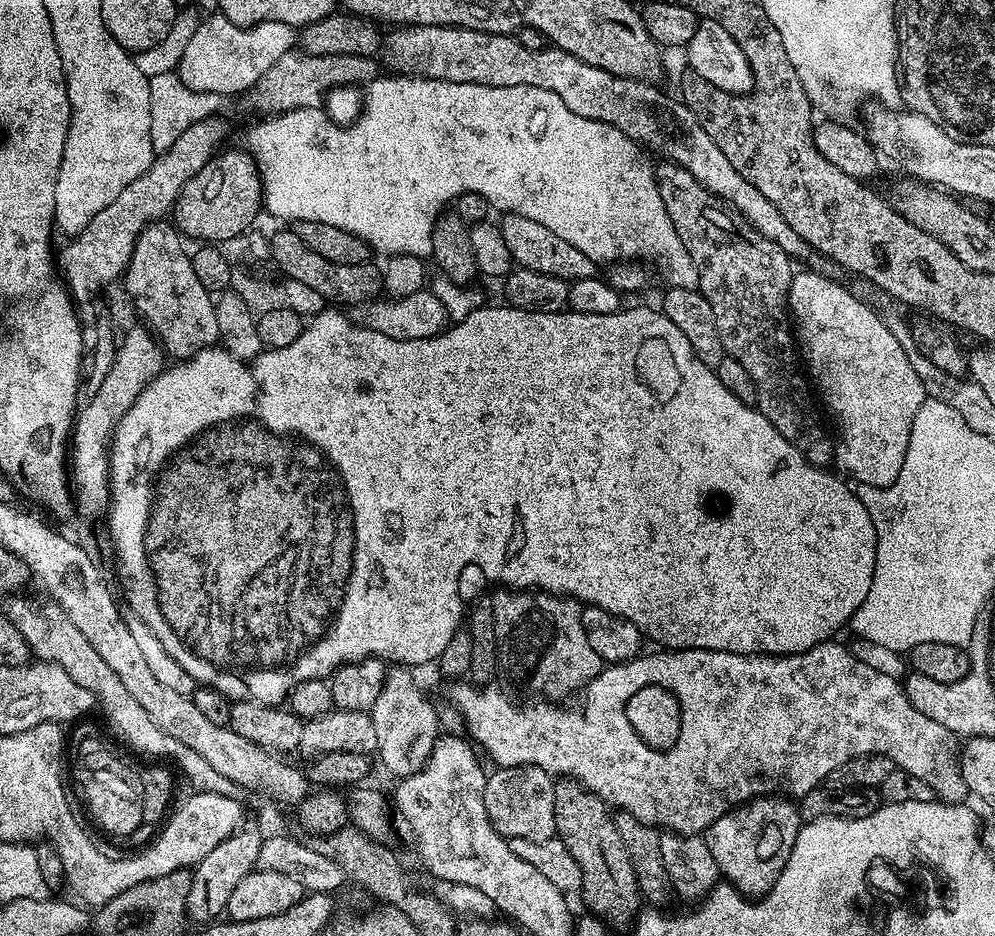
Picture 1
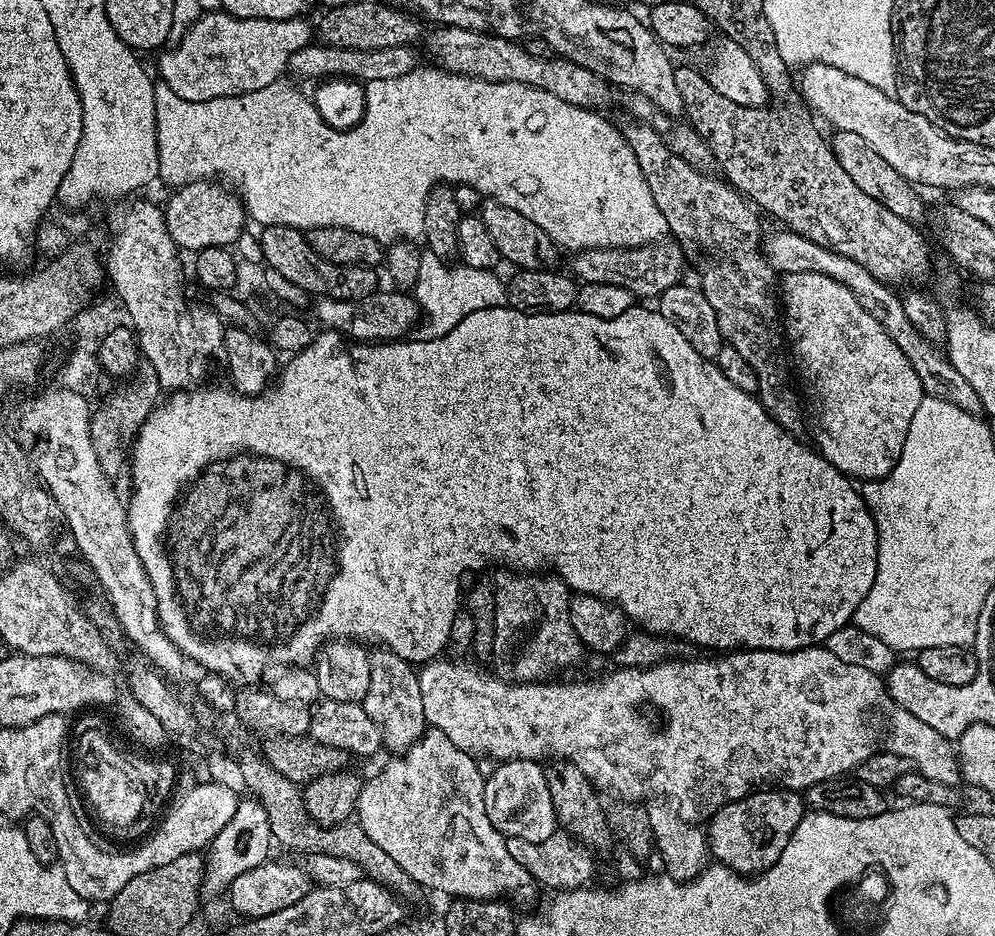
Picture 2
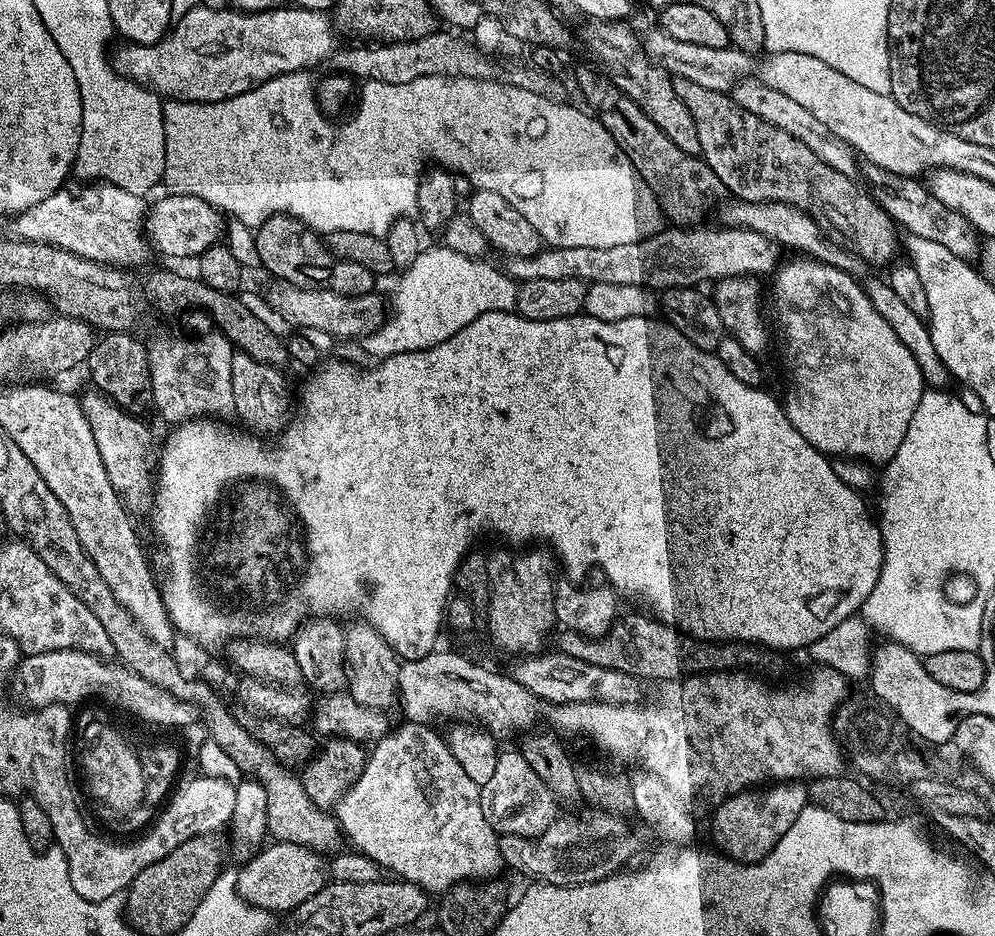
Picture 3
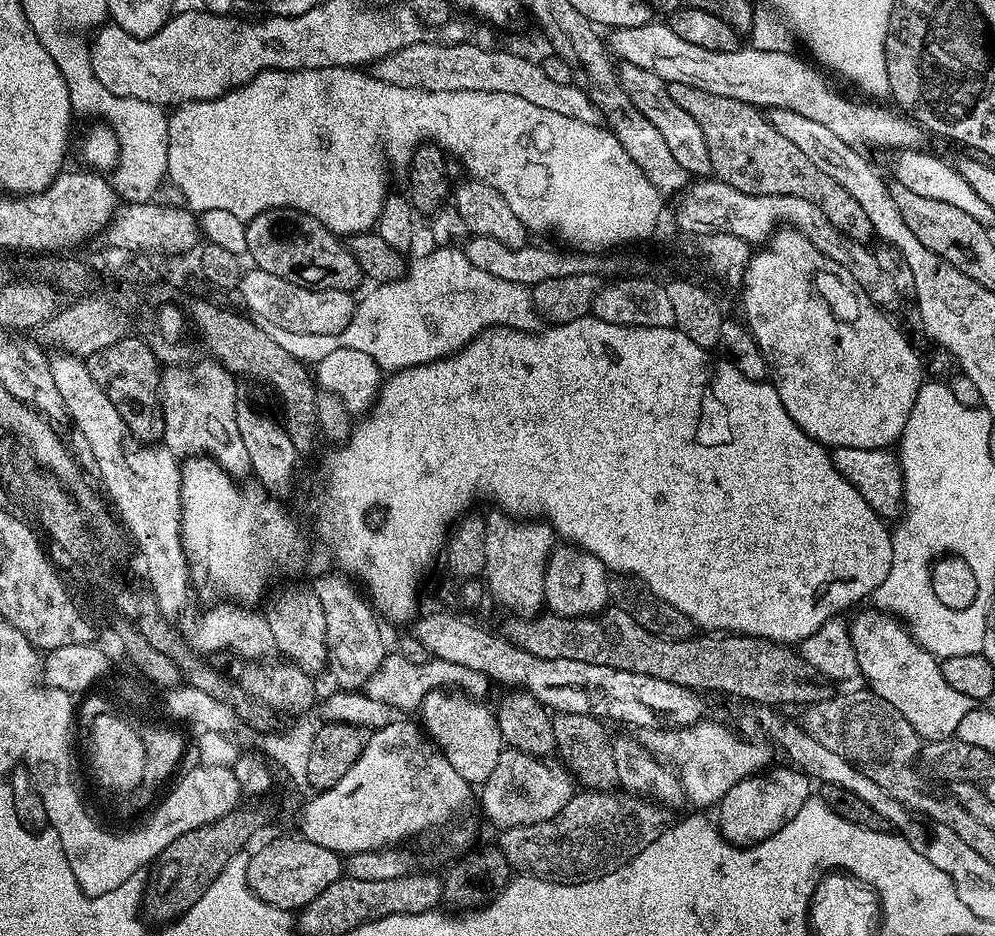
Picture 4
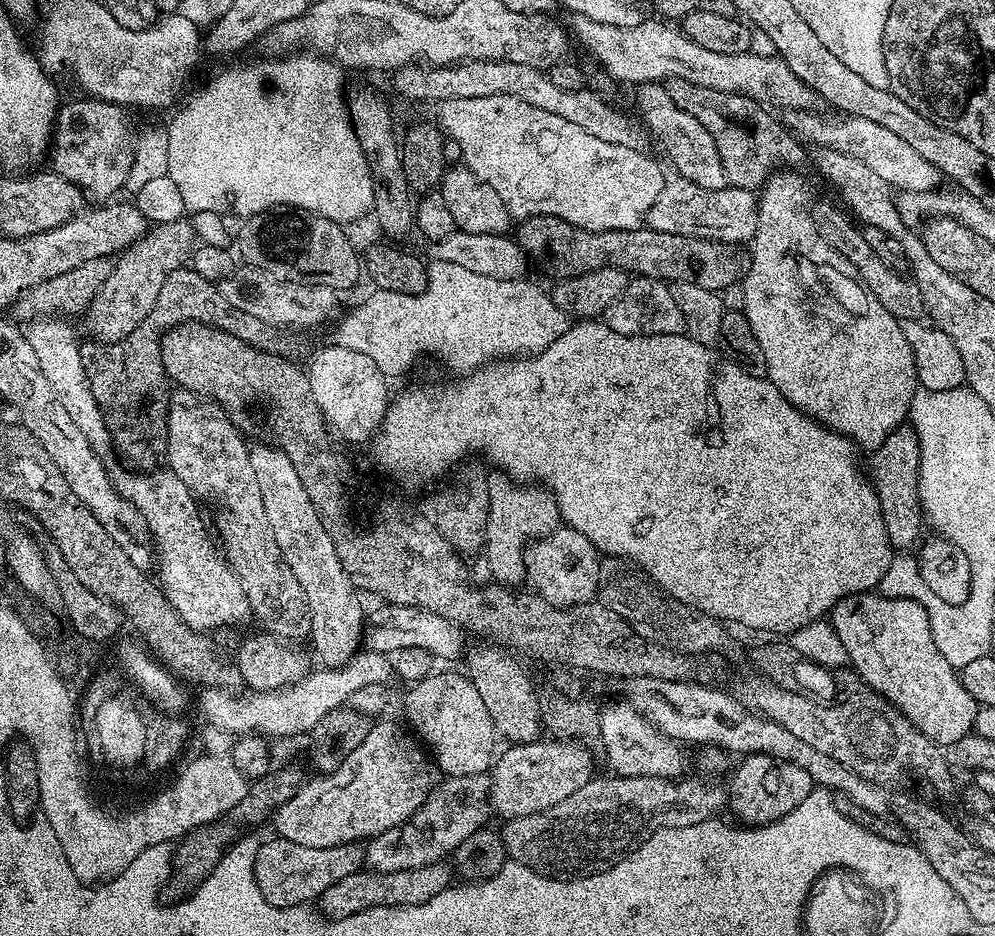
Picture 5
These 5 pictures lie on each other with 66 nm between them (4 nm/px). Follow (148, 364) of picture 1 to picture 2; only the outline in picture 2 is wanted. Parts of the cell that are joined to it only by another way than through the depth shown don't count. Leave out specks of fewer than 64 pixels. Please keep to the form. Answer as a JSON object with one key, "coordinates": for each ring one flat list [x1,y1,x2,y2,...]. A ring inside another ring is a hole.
{"coordinates":[[147,364,143,365,136,378,132,386,114,393,102,407,99,409,97,407,91,415,91,438,94,451,96,451,102,470,109,478,116,477,123,462,125,465,126,443,135,437,141,426,148,420,149,414,159,403,159,394,162,394,160,383,152,367]]}

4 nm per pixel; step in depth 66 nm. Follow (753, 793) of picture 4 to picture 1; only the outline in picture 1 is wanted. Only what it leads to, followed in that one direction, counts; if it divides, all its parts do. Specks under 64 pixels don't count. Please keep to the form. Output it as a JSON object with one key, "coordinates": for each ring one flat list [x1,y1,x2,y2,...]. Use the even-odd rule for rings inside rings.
{"coordinates":[[773,794,750,800,718,818,709,826,706,839,714,862,720,867,721,877,743,896,759,898,774,886,801,831,799,807,791,799]]}

